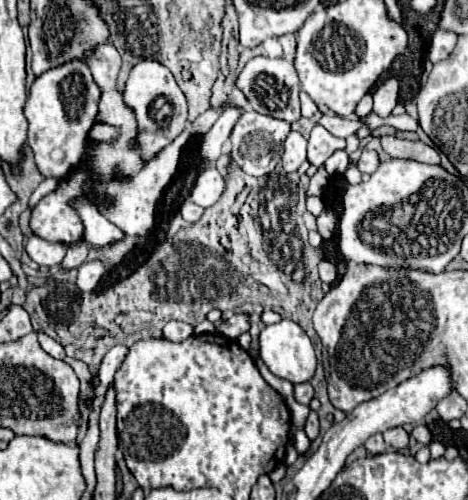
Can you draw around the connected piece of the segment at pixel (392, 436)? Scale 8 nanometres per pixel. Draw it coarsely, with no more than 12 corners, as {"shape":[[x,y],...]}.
{"shape":[[400,426],[386,430],[384,440],[396,450],[408,448],[408,432]]}

